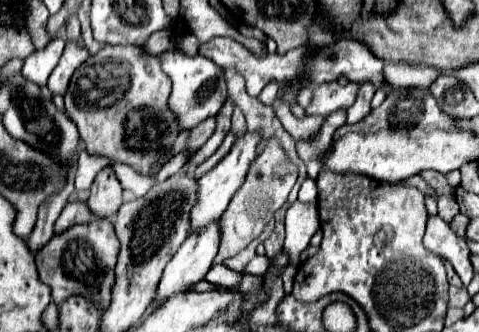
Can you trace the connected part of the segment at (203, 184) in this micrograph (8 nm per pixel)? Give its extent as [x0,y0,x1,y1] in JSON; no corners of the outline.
[190,132,262,232]

